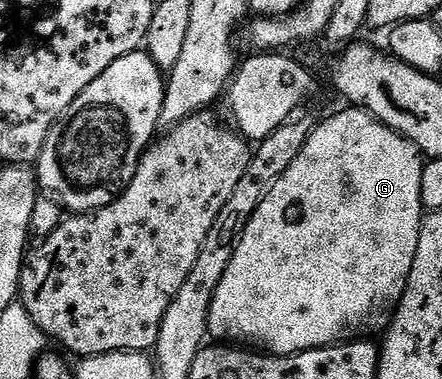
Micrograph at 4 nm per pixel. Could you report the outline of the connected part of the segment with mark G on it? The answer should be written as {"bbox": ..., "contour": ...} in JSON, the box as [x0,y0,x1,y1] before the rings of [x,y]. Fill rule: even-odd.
{"bbox":[208,106,426,355],"contour":[[[349,106],[347,110],[330,116],[325,123],[317,122],[313,126],[312,134],[302,153],[298,153],[294,165],[290,165],[290,169],[286,169],[286,173],[278,177],[274,189],[266,193],[254,217],[250,217],[250,225],[246,225],[246,233],[242,233],[242,241],[238,241],[234,261],[230,261],[230,269],[226,269],[226,277],[222,277],[222,285],[218,285],[218,293],[214,293],[214,301],[210,305],[208,333],[213,340],[251,345],[269,355],[296,355],[299,351],[313,351],[353,337],[367,336],[364,335],[367,331],[383,332],[392,322],[396,305],[406,293],[410,269],[414,269],[414,253],[418,253],[420,226],[423,225],[426,214],[422,205],[422,173],[426,159],[409,139],[380,123],[369,111],[353,106]]]}

